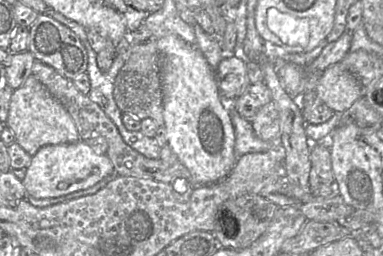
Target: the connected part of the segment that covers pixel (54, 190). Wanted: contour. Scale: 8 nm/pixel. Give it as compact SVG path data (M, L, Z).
M83 140L71 144L46 145L31 158L22 183L26 194L36 199L56 198L90 188L114 173L109 157L96 154Z

